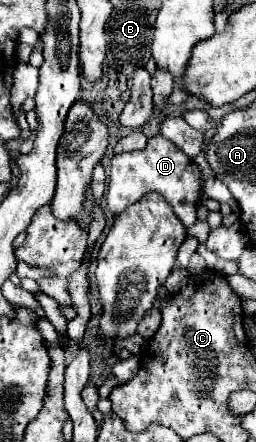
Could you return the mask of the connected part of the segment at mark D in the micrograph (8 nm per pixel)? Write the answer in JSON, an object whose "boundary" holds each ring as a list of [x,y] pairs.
{"boundary":[[[156,135],[148,139],[148,145],[144,151],[132,151],[114,155],[112,169],[110,169],[110,183],[108,183],[108,209],[118,215],[128,205],[140,201],[146,193],[158,191],[168,199],[178,219],[190,227],[196,221],[196,209],[198,209],[198,197],[200,197],[200,171],[198,165],[184,155],[182,149],[178,149],[172,141],[168,141],[162,135]]]}

